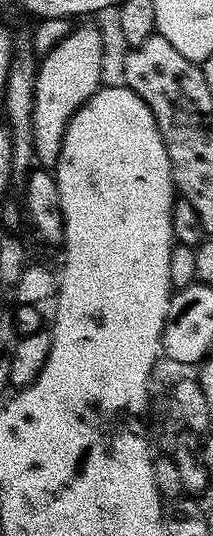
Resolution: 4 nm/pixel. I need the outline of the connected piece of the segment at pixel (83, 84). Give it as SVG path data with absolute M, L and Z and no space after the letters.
M85 25L83 27L77 28L75 31L70 30L66 37L61 40L53 49L48 50L44 57L45 59L41 59L37 68L36 75L36 85L34 87L34 109L32 113L32 129L33 129L33 145L35 149L35 158L36 162L42 168L54 168L58 161L58 157L62 151L62 141L63 135L66 133L66 127L69 125L70 119L73 117L75 111L79 109L91 97L91 95L97 93L98 89L101 87L100 75L101 75L101 55L102 55L102 35L101 30L98 26L93 25L93 27L89 25Z

